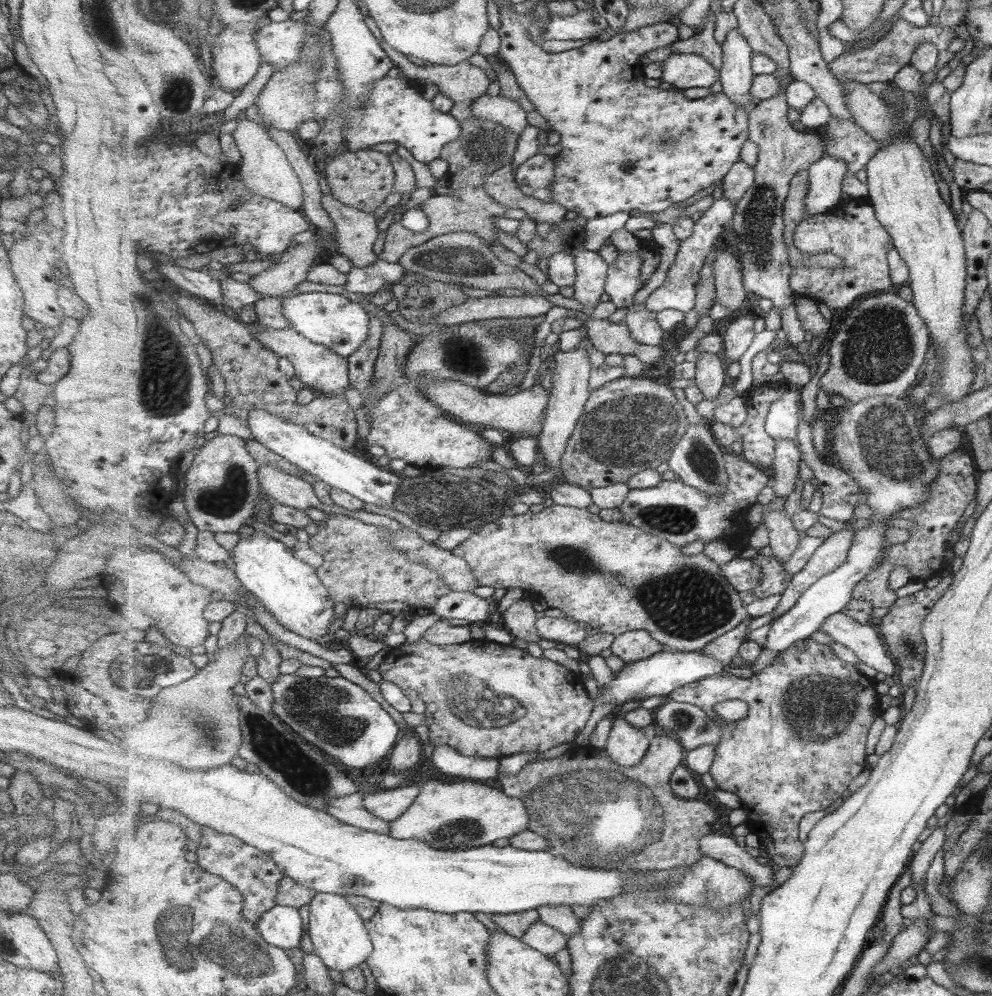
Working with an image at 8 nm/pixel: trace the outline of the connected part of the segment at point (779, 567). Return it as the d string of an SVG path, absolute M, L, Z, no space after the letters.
M758 554L751 560L755 560L755 563L759 563L763 567L762 583L753 592L757 599L782 595L788 589L794 575L786 571L785 564L779 563L772 555Z

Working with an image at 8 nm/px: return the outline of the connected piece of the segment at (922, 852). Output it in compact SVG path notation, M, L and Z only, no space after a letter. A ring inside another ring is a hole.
M939 828L932 831L928 838L922 843L922 846L917 849L911 865L909 868L913 870L914 884L912 884L917 890L920 889L921 882L925 880L927 876L927 870L933 862L933 858L939 854L939 850L943 850L946 841L945 828Z

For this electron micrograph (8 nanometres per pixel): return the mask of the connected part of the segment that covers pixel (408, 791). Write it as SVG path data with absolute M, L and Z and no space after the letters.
M420 782L406 787L368 791L364 796L364 807L377 818L387 820L390 823L408 811L420 792Z

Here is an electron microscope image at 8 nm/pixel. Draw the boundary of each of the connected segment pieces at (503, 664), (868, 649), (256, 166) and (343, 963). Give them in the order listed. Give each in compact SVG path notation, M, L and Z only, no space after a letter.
M425 636L421 637L418 641L412 643L403 643L398 647L392 648L389 653L383 658L378 666L378 672L382 678L397 684L403 689L403 692L411 700L419 700L419 698L427 703L428 712L424 714L425 724L428 727L430 734L428 738L433 746L439 746L441 744L448 744L459 751L459 754L463 756L483 756L483 758L502 757L503 755L516 755L520 752L545 752L553 746L559 746L559 744L571 743L579 732L587 726L589 722L589 716L593 714L593 708L596 706L596 701L589 698L587 690L581 681L580 674L574 673L565 666L549 660L549 658L531 656L525 652L525 649L515 648L511 645L498 644L497 642L487 641L487 639L470 640L466 638L466 641L456 645L440 645L429 642Z
M842 611L829 616L829 620L821 626L821 631L834 642L849 648L863 663L896 679L900 664L889 652L888 644L875 624L859 624Z
M247 116L245 119L237 119L237 122L232 134L242 155L239 167L245 184L253 192L303 213L304 186L285 152L269 137L265 126L249 120Z
M317 893L309 906L308 924L315 952L329 969L339 973L347 972L358 968L372 956L374 944L366 927L366 920L346 896Z

